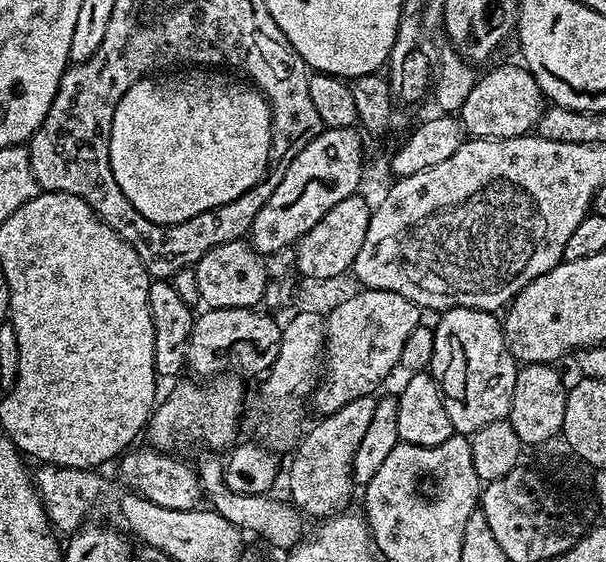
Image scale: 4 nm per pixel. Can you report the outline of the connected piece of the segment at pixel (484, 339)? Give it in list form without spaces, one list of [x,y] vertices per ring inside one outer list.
[[[450,306],[433,326],[435,352],[431,373],[443,396],[454,431],[471,436],[487,424],[508,419],[519,363],[509,350],[503,322],[496,313]]]

